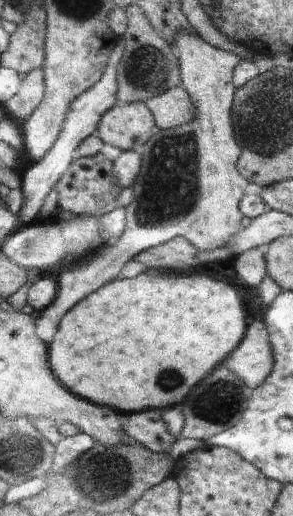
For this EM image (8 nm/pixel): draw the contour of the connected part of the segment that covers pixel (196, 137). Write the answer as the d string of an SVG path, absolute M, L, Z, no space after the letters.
M180 30L171 44L179 59L181 86L187 91L197 111L197 116L184 125L167 130L156 130L150 139L140 147L140 175L134 185L134 199L126 207L125 228L122 235L106 247L98 249L88 257L66 271L60 273L58 295L46 309L38 313L35 327L38 336L48 345L53 340L60 317L66 315L80 299L88 297L92 291L100 289L108 281L116 279L122 267L148 248L160 245L176 236L186 238L198 251L210 251L216 247L226 246L243 229L240 221L244 217L240 211L240 200L246 195L244 189L249 181L238 171L237 164L241 147L235 139L235 131L231 123L231 111L234 107L235 90L233 71L242 58L232 52L210 45L205 39L186 30Z

